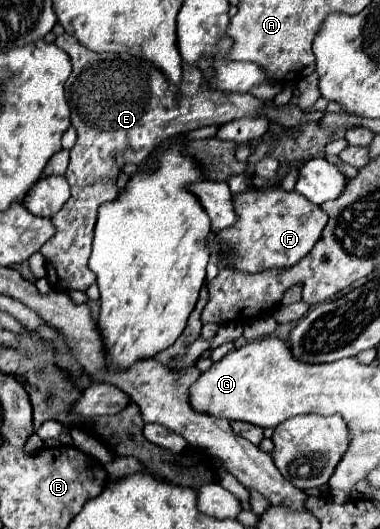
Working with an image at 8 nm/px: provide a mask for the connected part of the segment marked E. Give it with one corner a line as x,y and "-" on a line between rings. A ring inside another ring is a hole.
63,33
55,39
55,45
63,49
73,63
73,73
67,79
67,101
71,107
71,125
77,129
77,143
71,149
71,163
67,167
67,181
71,185
71,199
63,205
59,213
51,217
51,223
55,227
55,235
41,247
41,255
45,257
47,267
47,279
55,291
71,291
79,289
85,291
91,283
95,283
95,273
89,271
87,259
91,255
91,239
93,239
93,227
97,219
97,207
105,201
113,201
119,193
115,181
117,173
125,163
141,165
151,151
165,141
167,137
187,133
205,125
225,125
233,119
241,117
259,117
265,115
267,107
271,103
257,99
255,95
221,95
217,91
205,91
201,87
201,71
197,67
189,67
183,63
185,71
185,87
171,85
159,69
155,69
151,63
125,55
125,53
93,53
85,49
73,35

